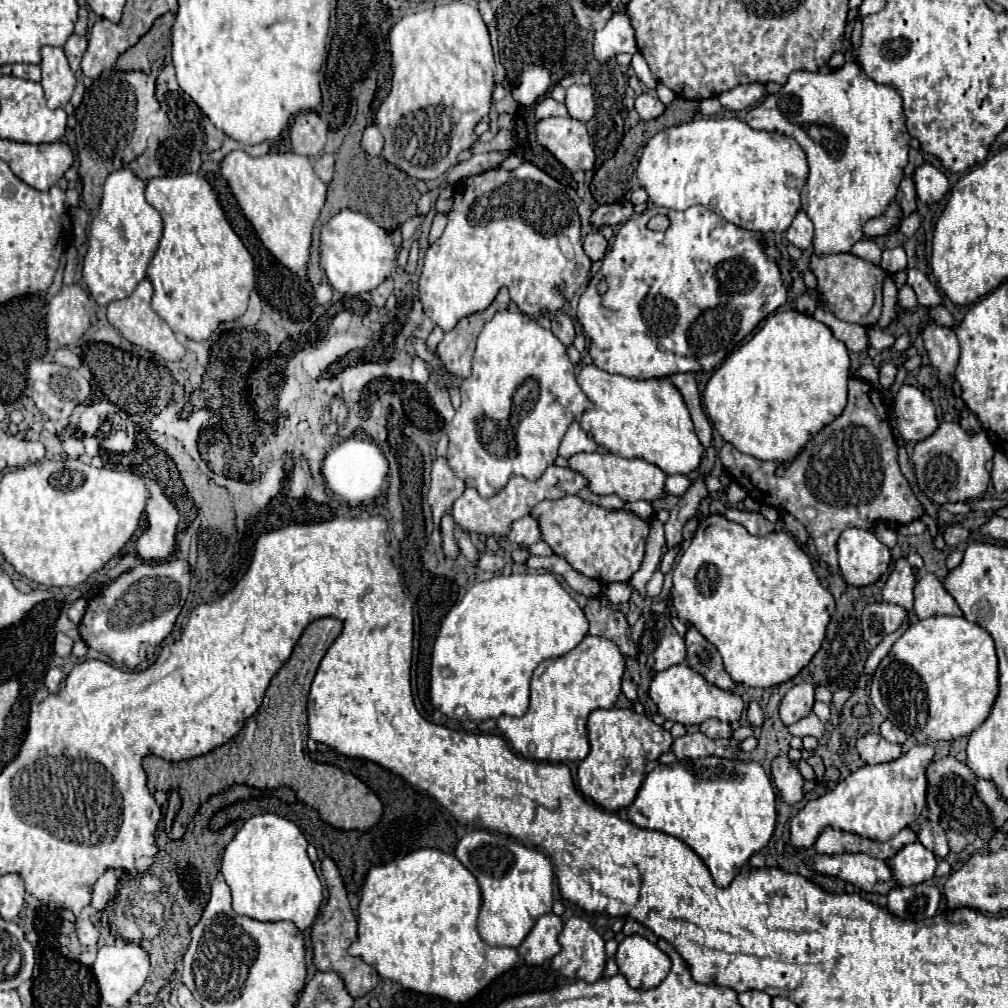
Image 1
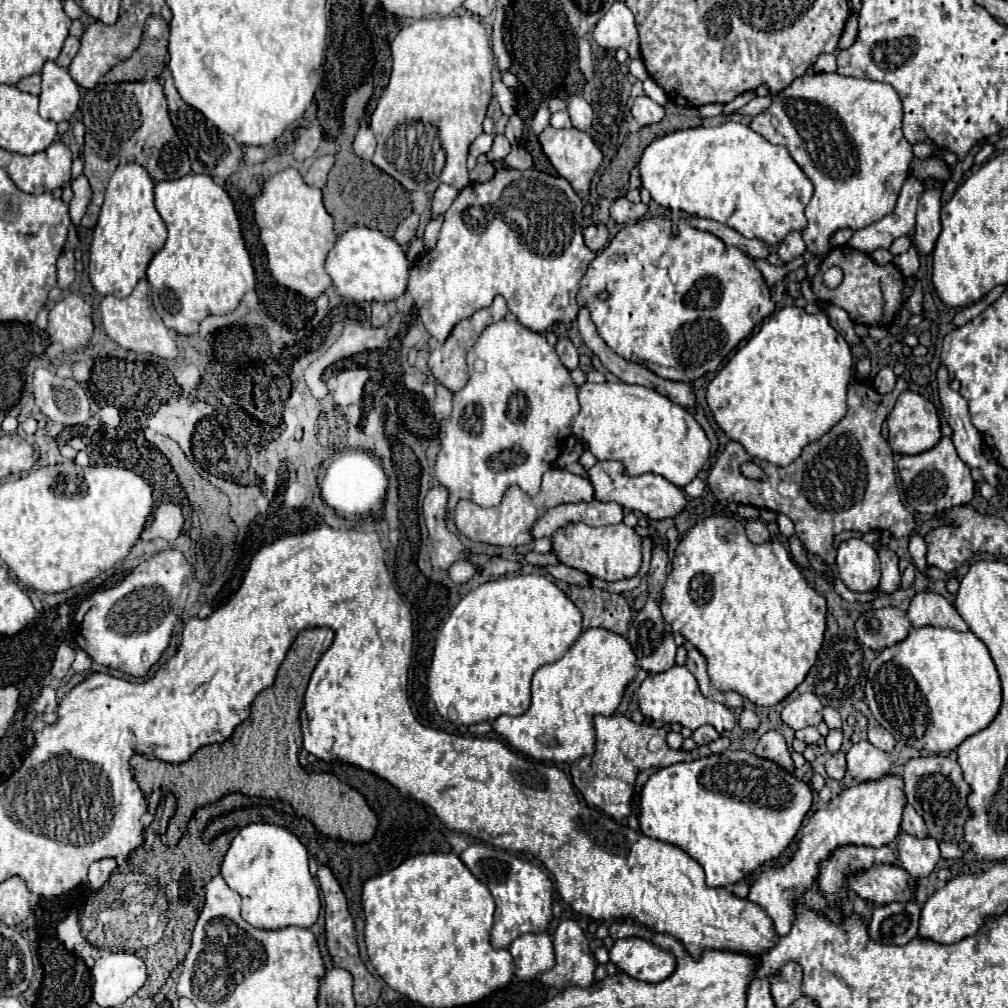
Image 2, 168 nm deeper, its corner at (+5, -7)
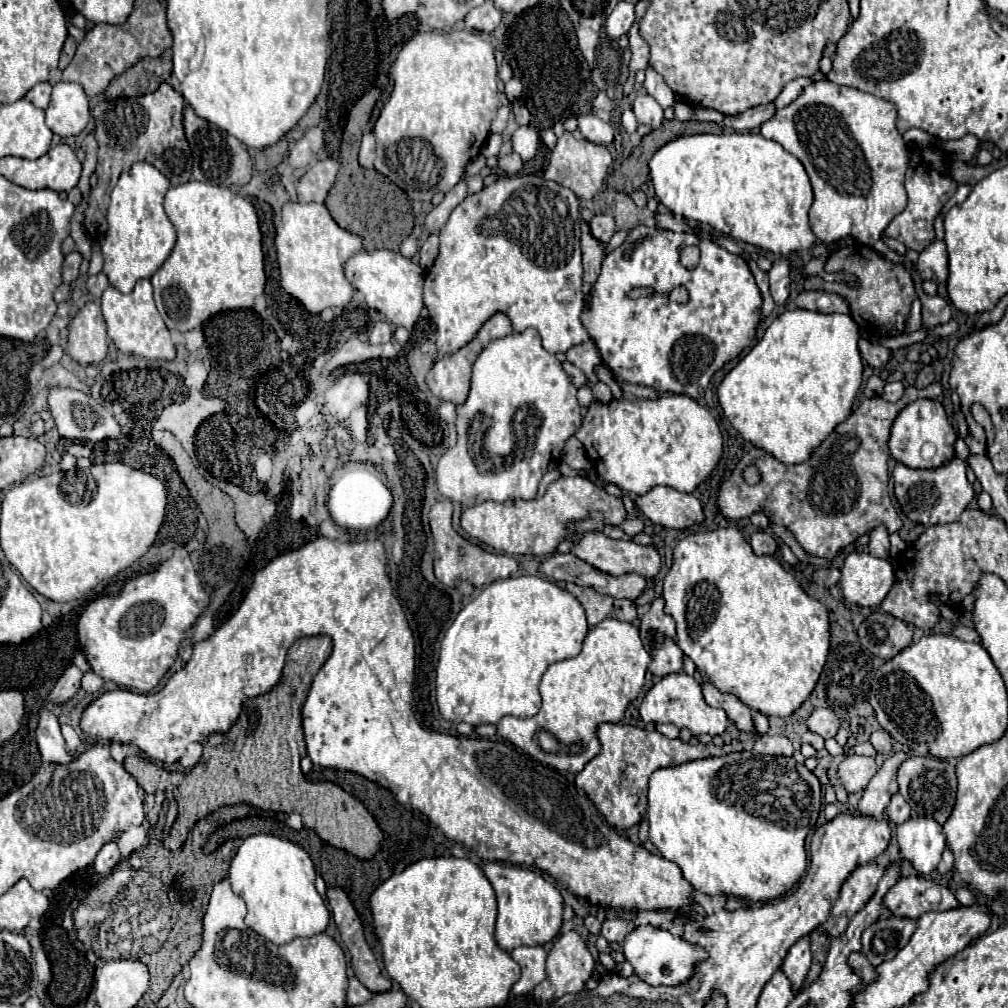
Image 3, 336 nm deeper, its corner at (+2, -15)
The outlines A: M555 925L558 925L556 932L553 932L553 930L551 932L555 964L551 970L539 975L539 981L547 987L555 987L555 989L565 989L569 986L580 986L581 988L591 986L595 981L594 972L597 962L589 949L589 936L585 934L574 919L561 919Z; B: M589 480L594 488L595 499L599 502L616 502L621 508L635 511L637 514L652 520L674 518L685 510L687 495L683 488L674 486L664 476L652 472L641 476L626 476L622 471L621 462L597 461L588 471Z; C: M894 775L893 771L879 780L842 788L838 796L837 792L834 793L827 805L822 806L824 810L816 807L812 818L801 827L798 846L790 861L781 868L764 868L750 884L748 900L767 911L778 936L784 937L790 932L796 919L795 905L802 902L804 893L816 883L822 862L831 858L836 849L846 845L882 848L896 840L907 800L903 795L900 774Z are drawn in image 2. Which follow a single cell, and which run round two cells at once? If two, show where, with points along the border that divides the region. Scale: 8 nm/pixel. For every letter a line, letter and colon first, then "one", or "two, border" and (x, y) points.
A: one
B: one
C: one

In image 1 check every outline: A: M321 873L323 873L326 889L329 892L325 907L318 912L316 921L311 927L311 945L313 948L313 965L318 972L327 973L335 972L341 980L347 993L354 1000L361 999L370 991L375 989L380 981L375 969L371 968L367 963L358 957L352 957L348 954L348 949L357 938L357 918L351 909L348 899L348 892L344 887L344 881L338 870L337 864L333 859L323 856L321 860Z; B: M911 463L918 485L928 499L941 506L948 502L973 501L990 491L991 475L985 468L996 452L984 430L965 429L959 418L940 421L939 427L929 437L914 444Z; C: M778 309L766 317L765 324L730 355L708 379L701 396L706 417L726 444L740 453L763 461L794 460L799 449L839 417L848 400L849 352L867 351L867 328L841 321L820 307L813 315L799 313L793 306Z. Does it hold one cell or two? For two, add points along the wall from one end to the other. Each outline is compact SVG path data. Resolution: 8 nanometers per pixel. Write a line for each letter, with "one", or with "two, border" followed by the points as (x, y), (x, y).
A: one
B: one
C: two, border (812, 315), (842, 342), (848, 352)

